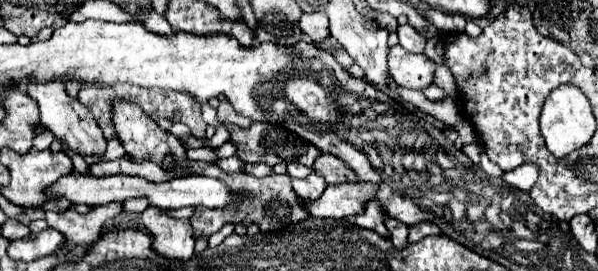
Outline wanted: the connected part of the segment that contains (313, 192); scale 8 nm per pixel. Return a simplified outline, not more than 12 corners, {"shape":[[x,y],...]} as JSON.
{"shape":[[311,173],[293,179],[291,185],[301,199],[321,197],[323,177]]}

